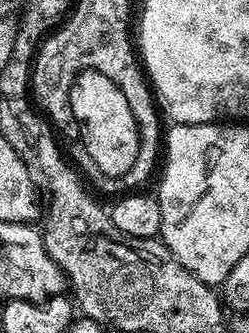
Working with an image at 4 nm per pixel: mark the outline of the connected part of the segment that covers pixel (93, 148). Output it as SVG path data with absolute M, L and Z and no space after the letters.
M89 70L79 72L70 87L70 96L72 113L81 128L80 142L92 154L104 177L121 178L128 174L138 153L138 127L132 118L132 110L128 110L128 98L124 98L112 78Z

